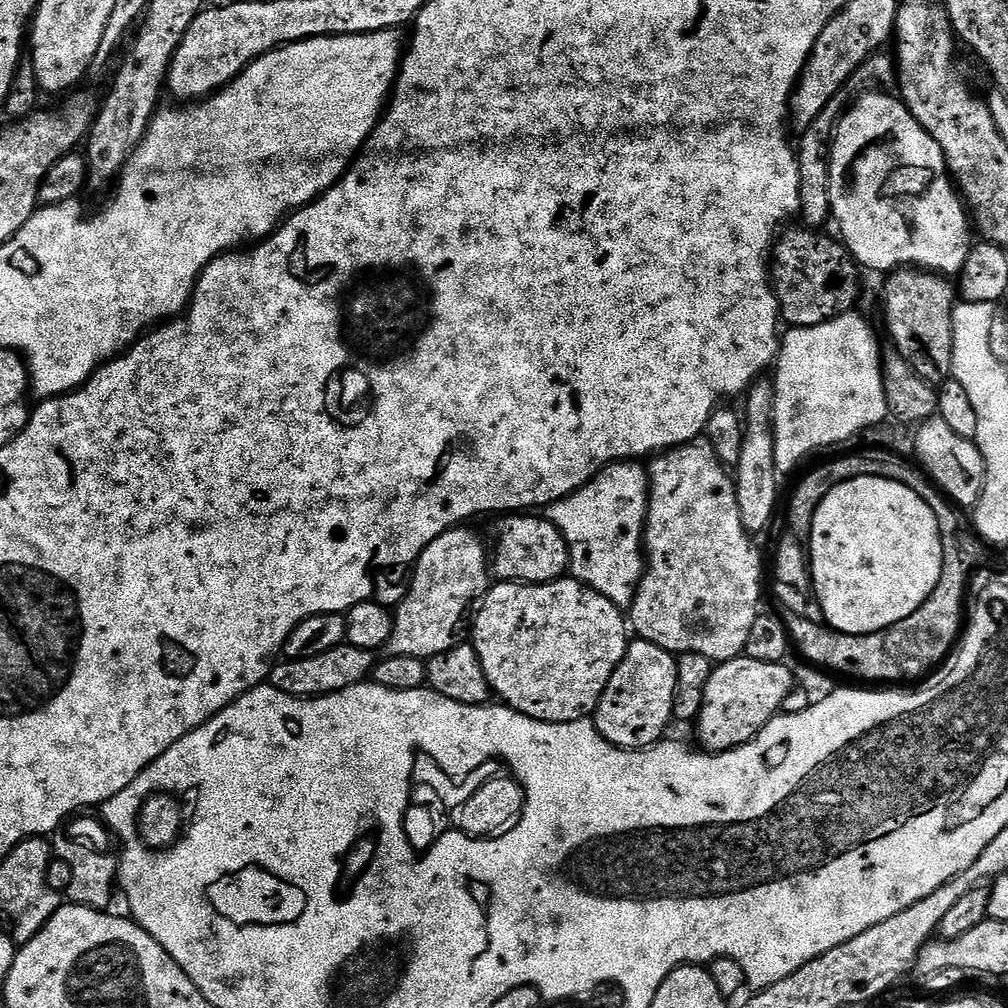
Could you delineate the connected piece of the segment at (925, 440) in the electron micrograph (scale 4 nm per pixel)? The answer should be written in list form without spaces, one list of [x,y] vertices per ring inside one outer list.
[[[939,418],[924,421],[915,429],[916,452],[920,455],[920,464],[932,475],[932,480],[956,504],[968,510],[975,509],[984,492],[986,469],[984,459],[975,443],[950,430],[946,422]]]

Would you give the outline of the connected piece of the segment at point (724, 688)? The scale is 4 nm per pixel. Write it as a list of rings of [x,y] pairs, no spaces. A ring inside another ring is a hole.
[[[746,654],[717,663],[710,674],[710,682],[706,684],[704,705],[700,715],[694,721],[696,736],[700,739],[699,747],[705,752],[715,754],[717,752],[729,752],[756,739],[757,734],[783,709],[785,698],[794,690],[792,672],[787,668],[788,666],[784,662],[778,664],[758,662]]]

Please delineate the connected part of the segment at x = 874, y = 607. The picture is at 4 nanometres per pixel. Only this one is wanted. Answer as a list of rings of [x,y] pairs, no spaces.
[[[854,478],[841,484],[832,484],[828,488],[826,498],[818,506],[818,510],[812,519],[812,534],[810,537],[810,575],[812,587],[816,590],[816,596],[820,599],[820,611],[826,624],[835,632],[842,632],[846,635],[864,636],[881,632],[884,629],[910,618],[919,608],[927,605],[932,592],[938,586],[938,582],[944,575],[944,543],[940,541],[942,523],[936,517],[936,512],[911,488],[904,484],[903,479],[887,480],[886,478]]]

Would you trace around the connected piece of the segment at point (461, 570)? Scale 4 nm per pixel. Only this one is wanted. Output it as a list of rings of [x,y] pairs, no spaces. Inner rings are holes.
[[[457,526],[449,532],[444,532],[430,546],[422,550],[410,572],[412,589],[406,598],[394,610],[394,630],[388,640],[386,648],[393,656],[413,656],[422,661],[442,654],[446,650],[456,647],[458,637],[456,631],[468,612],[472,603],[483,598],[490,587],[490,548],[484,545],[484,540],[476,532],[471,532],[468,526]]]

